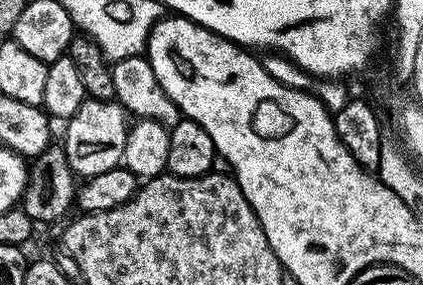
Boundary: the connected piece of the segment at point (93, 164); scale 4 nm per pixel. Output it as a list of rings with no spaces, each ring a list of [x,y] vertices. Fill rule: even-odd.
[[[84,97],[77,112],[66,119],[65,126],[67,131],[63,134],[61,145],[69,160],[69,168],[80,179],[101,176],[101,172],[109,172],[121,165],[129,129],[129,115],[117,101]]]

